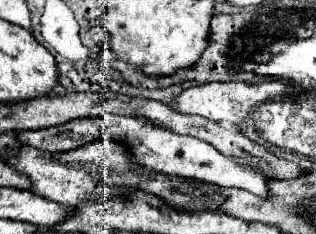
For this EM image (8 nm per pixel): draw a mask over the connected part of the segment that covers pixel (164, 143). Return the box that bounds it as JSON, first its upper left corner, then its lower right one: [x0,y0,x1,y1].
[17,114,267,196]

